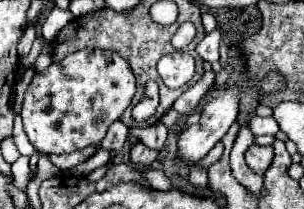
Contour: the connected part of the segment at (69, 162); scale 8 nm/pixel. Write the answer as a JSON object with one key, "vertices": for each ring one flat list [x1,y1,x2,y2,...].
{"vertices":[[88,146,88,148,80,150,80,152,72,152,72,154,62,154,62,156,52,154,52,156,50,156,50,162,52,162,56,168,60,168,60,170,70,170,70,168,78,166,80,162,88,160,96,150,98,150,98,146]]}

